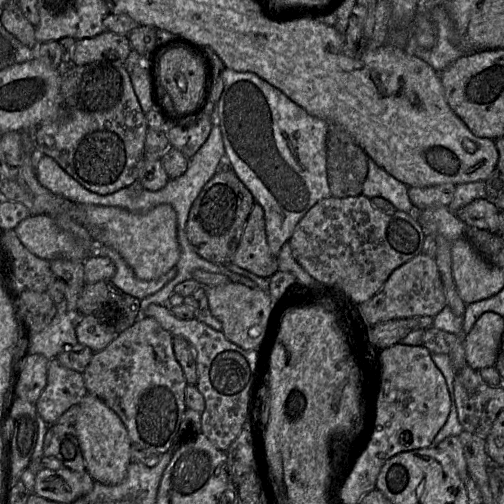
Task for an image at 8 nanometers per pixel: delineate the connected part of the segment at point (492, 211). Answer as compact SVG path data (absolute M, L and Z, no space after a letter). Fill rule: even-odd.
M478 198L460 208L455 215L468 226L497 232L500 210L493 202Z

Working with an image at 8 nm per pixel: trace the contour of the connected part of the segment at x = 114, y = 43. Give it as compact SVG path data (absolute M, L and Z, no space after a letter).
M103 31L93 38L77 40L71 62L76 66L100 60L119 61L125 64L131 51L132 47L127 36Z

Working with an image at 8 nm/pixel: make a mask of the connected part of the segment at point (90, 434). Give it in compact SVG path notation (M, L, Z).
M87 393L79 404L79 413L75 421L79 446L84 457L86 471L93 478L105 485L121 483L127 474L131 461L131 439L120 417L97 396Z

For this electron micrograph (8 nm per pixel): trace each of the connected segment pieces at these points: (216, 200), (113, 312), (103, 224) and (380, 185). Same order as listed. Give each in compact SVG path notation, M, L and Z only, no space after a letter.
M231 167L220 168L202 188L189 211L186 235L194 251L213 263L230 263L254 204L251 192Z
M110 280L85 283L77 301L79 315L94 316L114 333L121 333L137 320L140 299L133 297Z
M80 204L85 214L85 227L90 231L95 245L105 245L116 250L134 274L141 280L159 278L176 266L180 257L177 239L177 216L169 204L160 204L146 211L130 212L113 206Z
M368 157L368 173L362 194L368 198L382 197L394 205L397 211L409 212L413 204L408 197L408 186L397 180Z

